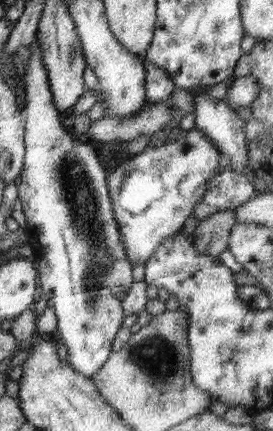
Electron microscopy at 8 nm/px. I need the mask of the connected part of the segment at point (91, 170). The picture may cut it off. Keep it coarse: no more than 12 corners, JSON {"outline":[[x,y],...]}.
{"outline":[[21,61],[39,291],[92,379],[133,286],[106,169]]}

